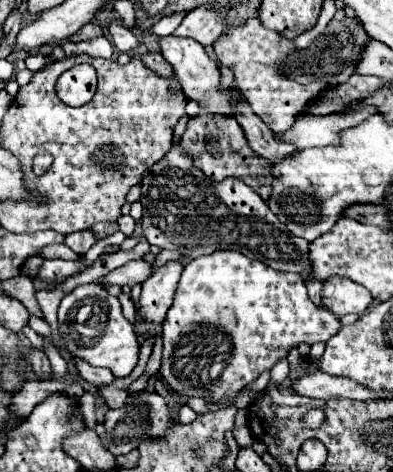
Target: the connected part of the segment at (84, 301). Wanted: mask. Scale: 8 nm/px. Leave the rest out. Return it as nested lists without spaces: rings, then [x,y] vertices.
[[[92,282],[78,286],[70,294],[66,294],[58,308],[58,322],[64,344],[74,356],[84,358],[92,366],[110,368],[112,374],[120,378],[128,376],[136,366],[138,350],[140,350],[136,334],[130,322],[122,316],[122,306],[118,298],[110,296],[102,286]]]

